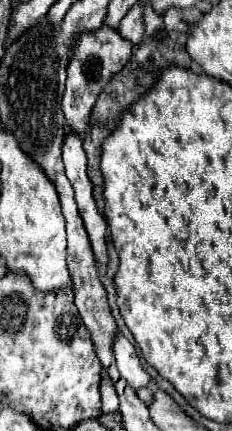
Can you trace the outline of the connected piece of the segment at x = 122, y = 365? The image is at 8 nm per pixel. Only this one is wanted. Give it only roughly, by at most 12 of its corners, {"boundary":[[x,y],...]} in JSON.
{"boundary":[[116,332],[112,350],[122,378],[132,388],[150,384],[134,344]]}

